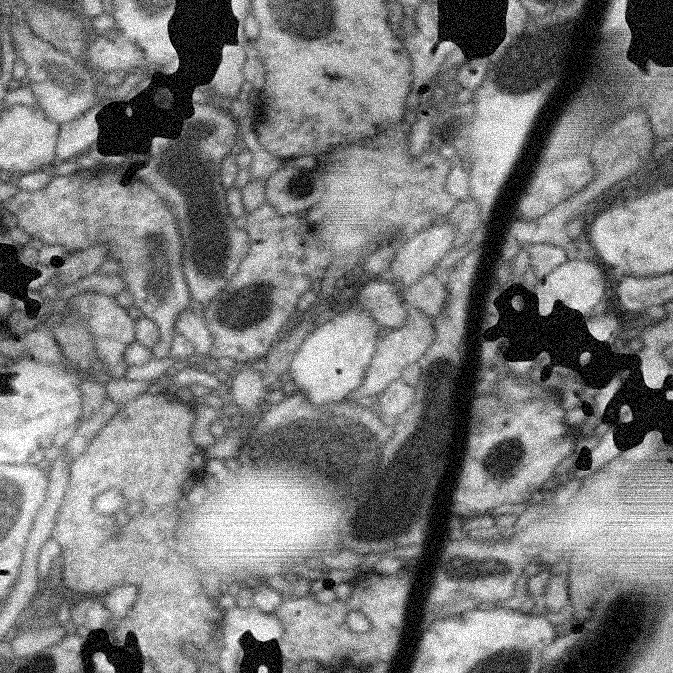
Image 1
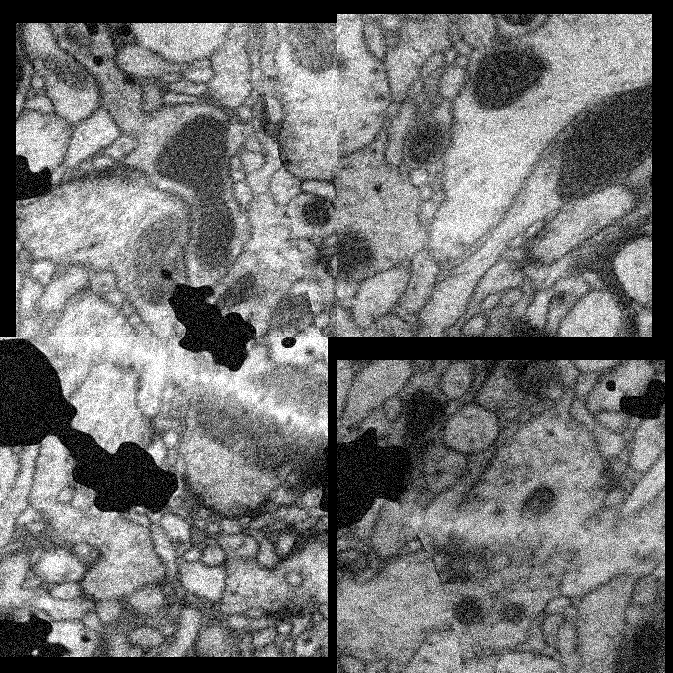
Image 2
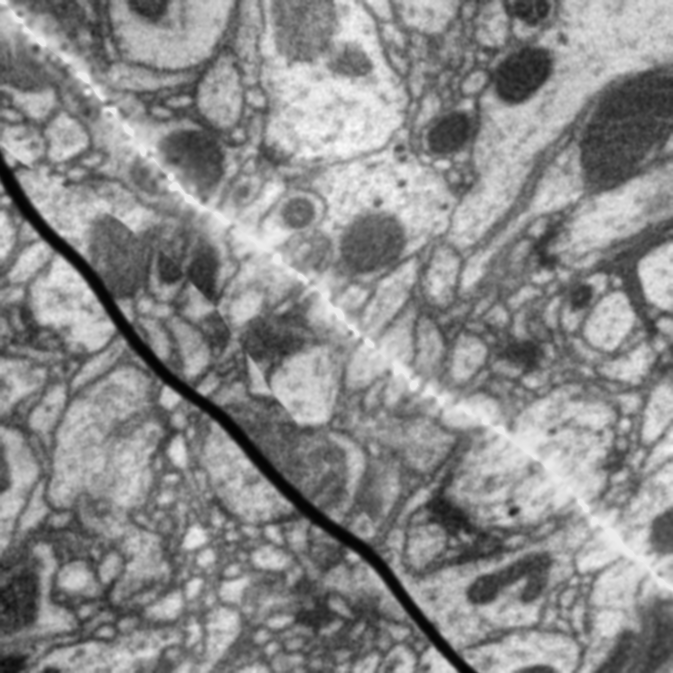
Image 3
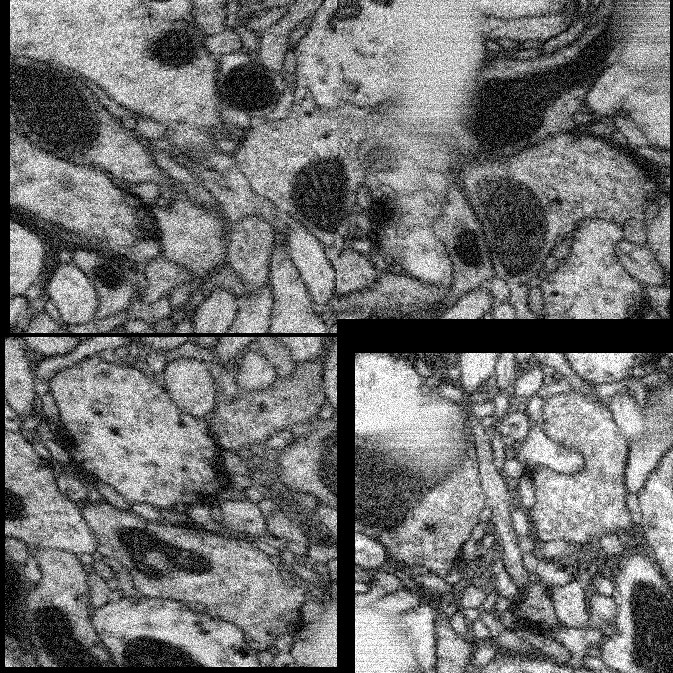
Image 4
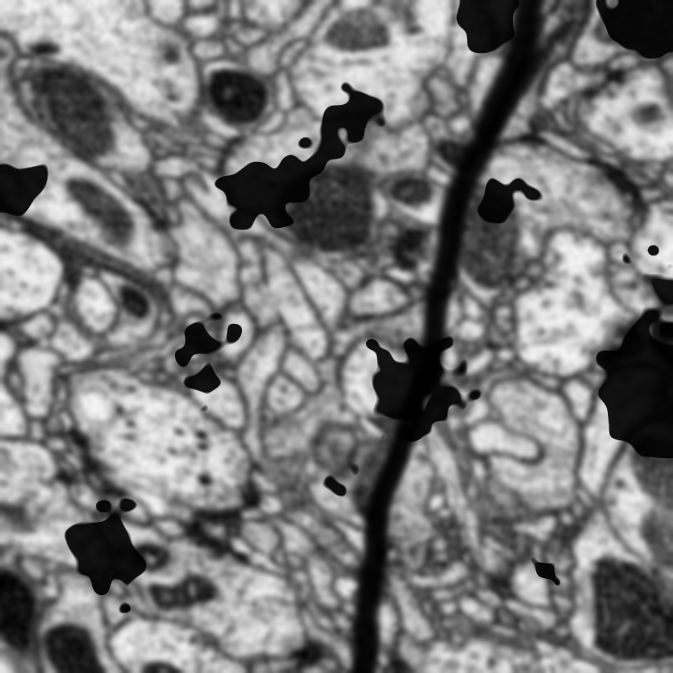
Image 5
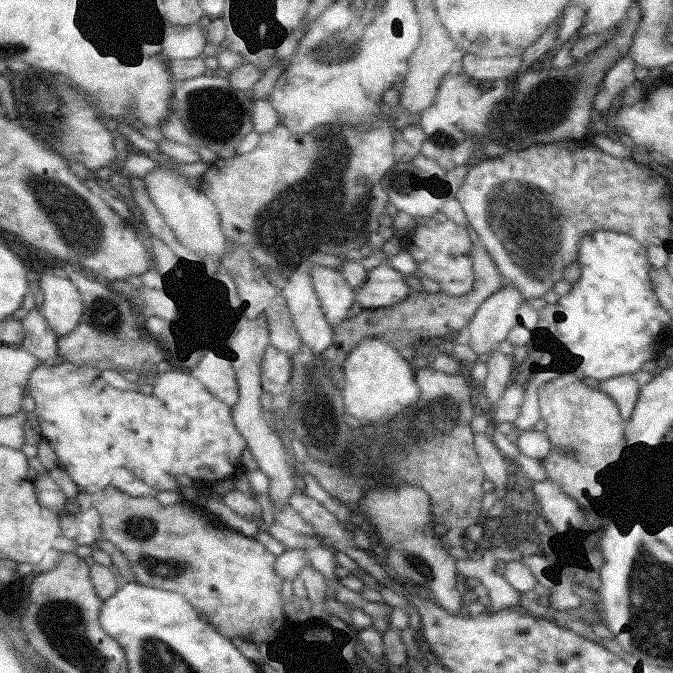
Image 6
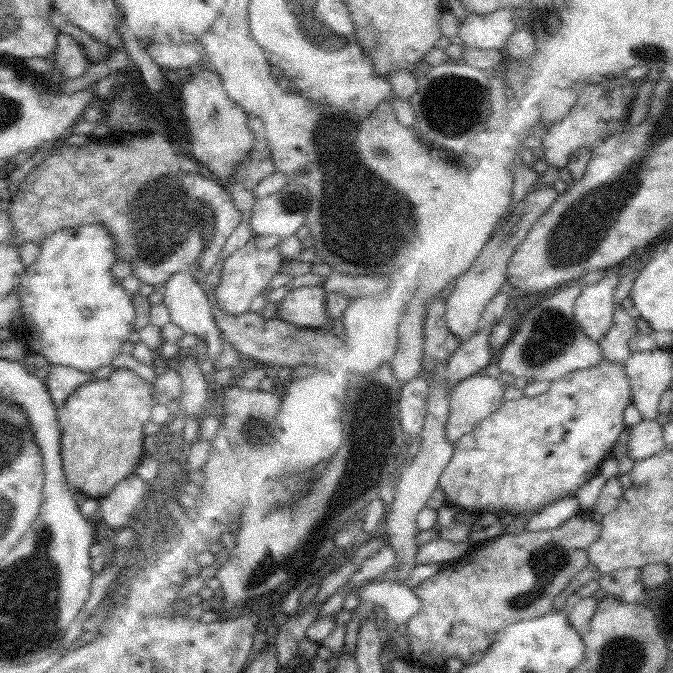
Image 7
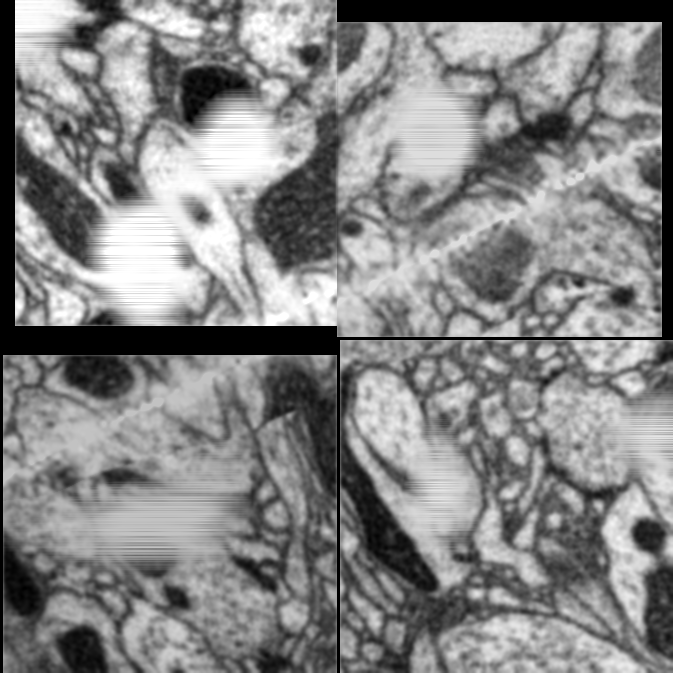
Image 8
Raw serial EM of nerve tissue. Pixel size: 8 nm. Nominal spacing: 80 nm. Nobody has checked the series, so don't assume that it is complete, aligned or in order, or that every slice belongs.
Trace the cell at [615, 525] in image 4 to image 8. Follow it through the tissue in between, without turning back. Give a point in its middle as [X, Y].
[589, 431]

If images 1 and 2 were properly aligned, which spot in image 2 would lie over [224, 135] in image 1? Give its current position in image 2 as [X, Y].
[230, 134]

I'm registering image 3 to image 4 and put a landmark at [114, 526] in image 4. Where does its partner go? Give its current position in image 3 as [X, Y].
[560, 545]

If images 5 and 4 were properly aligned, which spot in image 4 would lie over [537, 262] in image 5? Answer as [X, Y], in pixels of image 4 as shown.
[560, 245]

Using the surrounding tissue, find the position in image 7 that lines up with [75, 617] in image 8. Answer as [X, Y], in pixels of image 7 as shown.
[623, 632]

